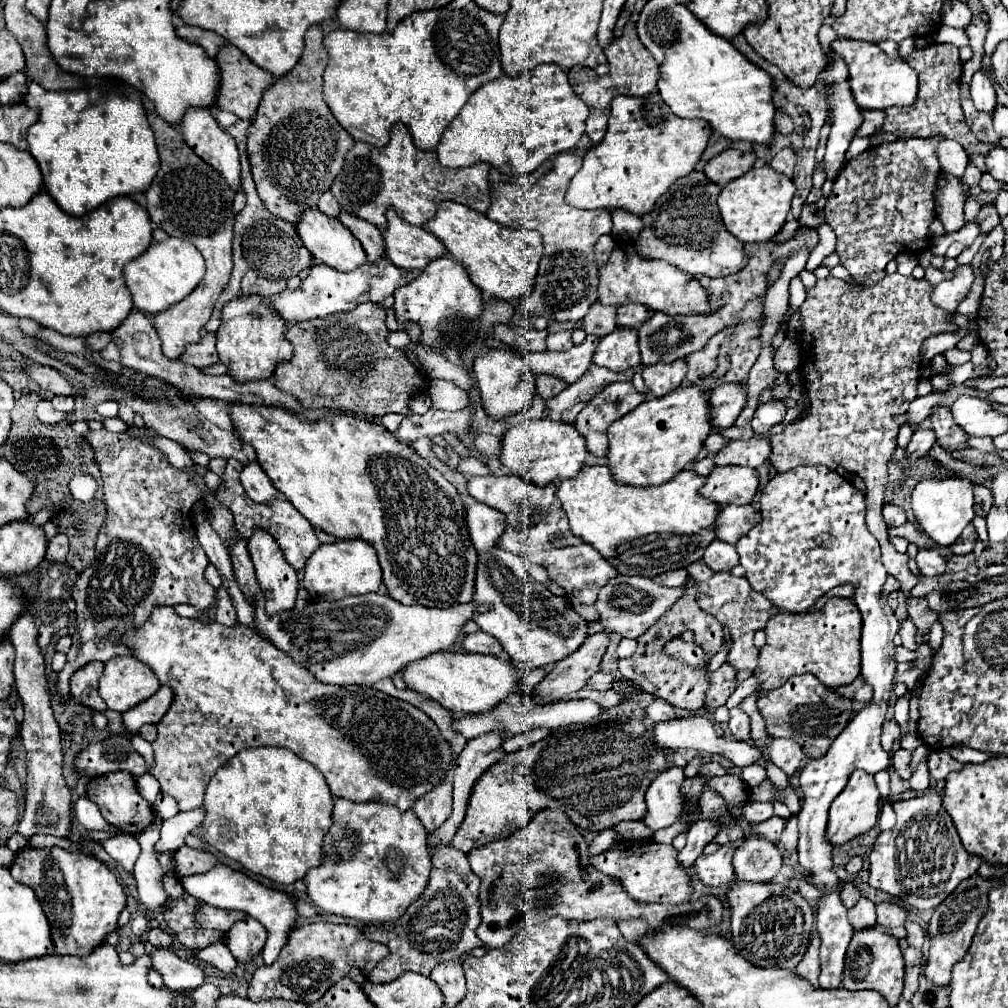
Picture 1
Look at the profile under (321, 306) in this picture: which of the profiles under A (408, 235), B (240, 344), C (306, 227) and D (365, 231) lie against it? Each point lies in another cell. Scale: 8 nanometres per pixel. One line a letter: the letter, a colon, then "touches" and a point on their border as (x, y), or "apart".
A: touches (399, 267)
B: touches (276, 314)
C: touches (337, 269)
D: touches (377, 261)

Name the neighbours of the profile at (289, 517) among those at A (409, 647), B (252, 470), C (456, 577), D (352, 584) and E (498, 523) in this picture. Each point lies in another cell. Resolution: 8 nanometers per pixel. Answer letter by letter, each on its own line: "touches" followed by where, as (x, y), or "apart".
A: touches (242, 539)
B: touches (248, 494)
C: touches (297, 510)
D: touches (310, 555)
E: apart

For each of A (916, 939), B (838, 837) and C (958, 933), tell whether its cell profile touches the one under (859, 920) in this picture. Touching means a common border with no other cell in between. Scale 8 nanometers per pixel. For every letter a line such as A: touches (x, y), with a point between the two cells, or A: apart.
A: apart
B: apart
C: apart

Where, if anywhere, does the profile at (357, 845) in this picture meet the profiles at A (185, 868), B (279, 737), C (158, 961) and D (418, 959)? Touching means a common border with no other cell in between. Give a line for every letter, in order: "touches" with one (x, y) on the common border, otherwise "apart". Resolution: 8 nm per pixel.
A: apart
B: touches (374, 801)
C: apart
D: touches (414, 900)

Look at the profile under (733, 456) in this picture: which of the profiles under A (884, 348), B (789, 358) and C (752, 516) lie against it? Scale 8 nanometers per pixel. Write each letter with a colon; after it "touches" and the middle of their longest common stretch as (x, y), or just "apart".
A: touches (770, 446)
B: apart
C: apart

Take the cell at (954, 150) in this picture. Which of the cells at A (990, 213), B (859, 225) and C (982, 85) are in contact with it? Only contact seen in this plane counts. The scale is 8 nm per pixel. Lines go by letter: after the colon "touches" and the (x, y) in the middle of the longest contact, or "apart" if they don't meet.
A: apart
B: touches (936, 155)
C: apart

